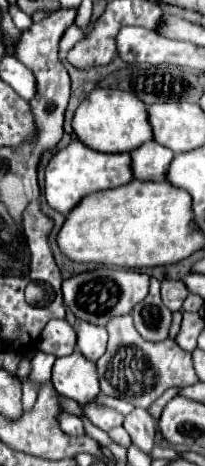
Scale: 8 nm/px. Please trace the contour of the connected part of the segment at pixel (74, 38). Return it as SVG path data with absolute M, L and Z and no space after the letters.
M71 25L59 43L59 54L65 57L69 53L69 49L73 49L73 45L83 39L83 35L85 33L81 29L77 29L75 25Z

